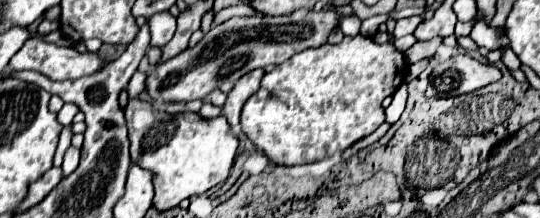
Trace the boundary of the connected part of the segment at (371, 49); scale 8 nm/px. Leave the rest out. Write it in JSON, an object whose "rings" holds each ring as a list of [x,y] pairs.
{"rings":[[[361,34],[355,38],[345,36],[341,44],[325,44],[303,50],[263,76],[261,88],[245,102],[241,110],[241,128],[255,148],[277,166],[317,162],[347,150],[351,144],[365,138],[385,122],[385,110],[381,102],[395,94],[395,90],[403,84],[405,72],[405,56],[395,50],[393,44],[377,44]]]}

